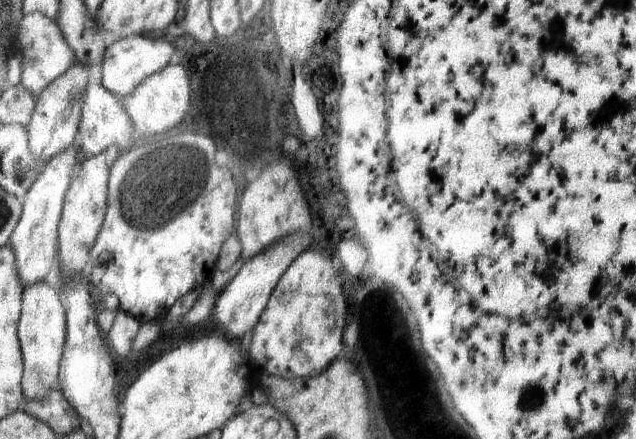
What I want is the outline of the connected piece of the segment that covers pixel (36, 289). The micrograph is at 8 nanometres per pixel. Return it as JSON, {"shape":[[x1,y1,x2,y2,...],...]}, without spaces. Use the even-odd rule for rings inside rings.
{"shape":[[46,279,24,285,17,334,23,357,22,385,26,397,42,399,52,389,59,388,59,361,65,333,65,309,56,289]]}

